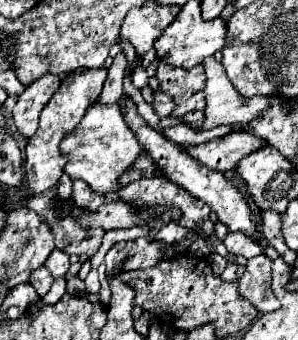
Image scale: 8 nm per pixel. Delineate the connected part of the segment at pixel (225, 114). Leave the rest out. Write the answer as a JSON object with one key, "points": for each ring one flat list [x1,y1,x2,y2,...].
{"points":[[214,57,202,61,206,71,206,111,202,129,214,129,218,125,242,125,256,119,270,97,242,97,230,79,226,77,226,69]]}

